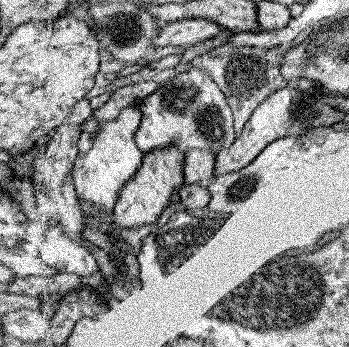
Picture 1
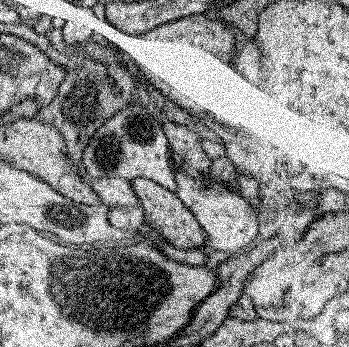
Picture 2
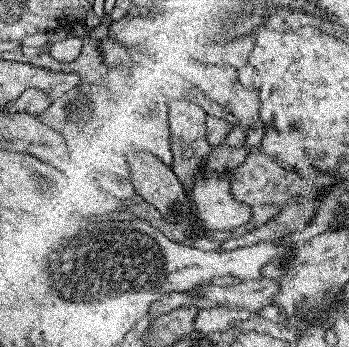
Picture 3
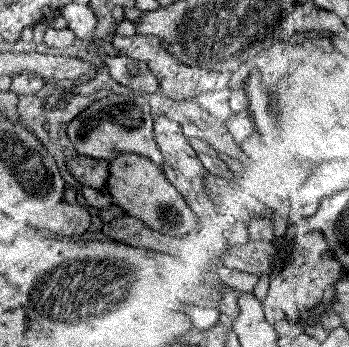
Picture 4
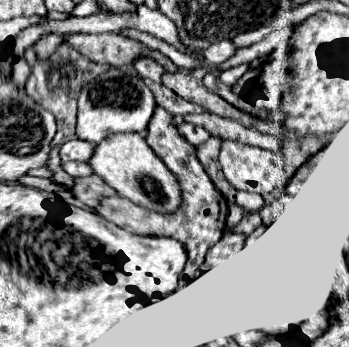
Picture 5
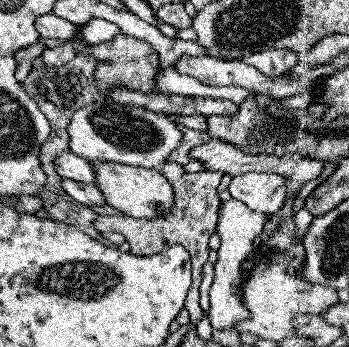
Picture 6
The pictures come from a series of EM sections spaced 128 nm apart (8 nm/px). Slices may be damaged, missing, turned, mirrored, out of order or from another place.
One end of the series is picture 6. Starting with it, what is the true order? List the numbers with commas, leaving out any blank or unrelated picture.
6, 5, 4, 3, 2, 1

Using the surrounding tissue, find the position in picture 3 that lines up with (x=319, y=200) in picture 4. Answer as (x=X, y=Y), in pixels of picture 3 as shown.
(x=330, y=205)

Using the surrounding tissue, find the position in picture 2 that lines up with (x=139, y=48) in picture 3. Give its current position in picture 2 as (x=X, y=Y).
(x=148, y=19)

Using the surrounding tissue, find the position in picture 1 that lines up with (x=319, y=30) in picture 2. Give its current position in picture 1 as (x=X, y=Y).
(x=37, y=50)

